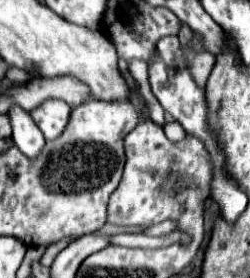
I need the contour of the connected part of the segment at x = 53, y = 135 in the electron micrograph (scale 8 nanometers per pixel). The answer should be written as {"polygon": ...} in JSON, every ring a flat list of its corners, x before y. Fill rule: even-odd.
{"polygon":[[50,99,50,101,42,103,42,107,38,107,36,111,32,111,34,113,32,119,36,121,36,125,40,127,40,131,44,133,46,141,54,141,66,129,66,125,70,121,70,111,72,109,66,103]]}

